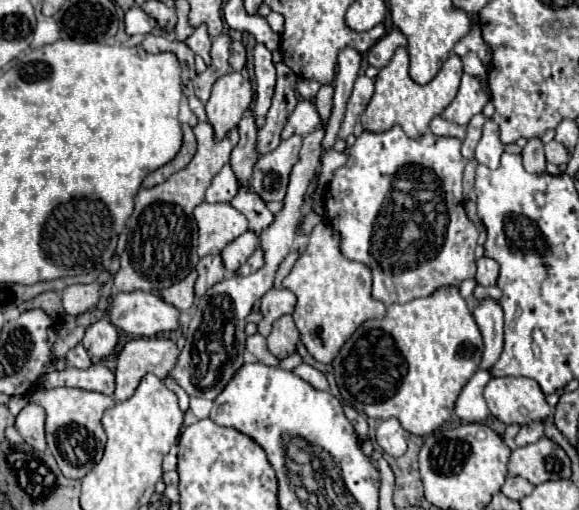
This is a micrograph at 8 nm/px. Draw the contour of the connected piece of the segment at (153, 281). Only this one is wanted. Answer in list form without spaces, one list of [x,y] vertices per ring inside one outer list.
[[[199,122],[195,128],[197,154],[167,182],[153,188],[139,188],[135,196],[135,210],[127,220],[127,244],[119,256],[121,268],[117,270],[113,284],[119,292],[153,292],[163,290],[183,280],[199,262],[197,256],[197,224],[193,220],[193,208],[205,200],[205,190],[211,178],[229,162],[231,150],[237,146],[239,134],[231,130],[221,142],[215,142],[209,122]]]

